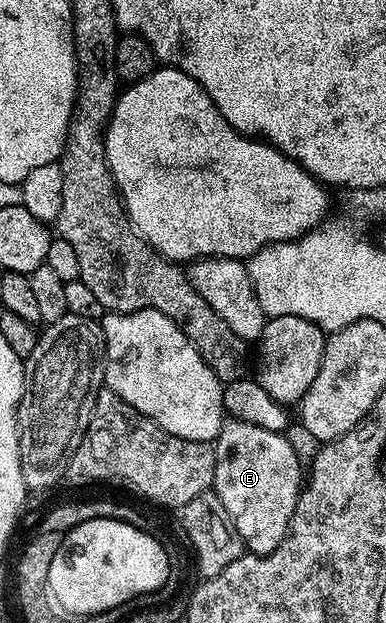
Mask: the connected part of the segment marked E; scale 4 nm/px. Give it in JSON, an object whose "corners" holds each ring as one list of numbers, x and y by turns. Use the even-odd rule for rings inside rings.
{"corners":[[226,421,215,439,212,493,223,500,250,554,270,554,289,535,289,525,303,489,302,459,295,456,284,433,267,432,255,424]]}

